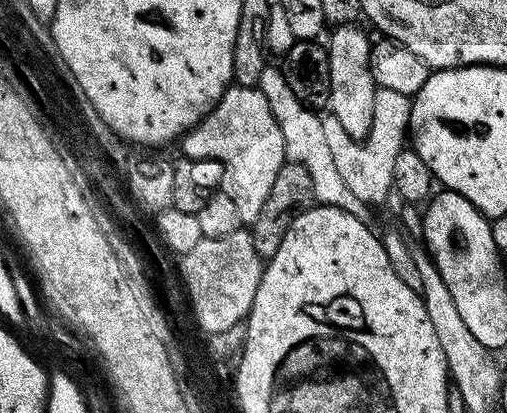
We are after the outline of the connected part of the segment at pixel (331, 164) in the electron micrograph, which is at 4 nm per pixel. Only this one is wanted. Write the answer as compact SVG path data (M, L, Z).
M267 65L265 67L263 74L260 75L260 83L257 88L267 99L268 106L271 107L272 114L275 115L276 122L280 125L286 160L299 163L307 169L307 173L311 176L314 202L339 207L340 210L355 215L364 225L370 226L373 223L372 213L374 212L368 204L359 200L350 191L347 183L340 176L339 170L336 169L335 159L332 158L332 152L328 147L327 135L330 130L318 118L320 116L314 110L309 110L305 105L299 103L287 86L286 77L278 66Z

